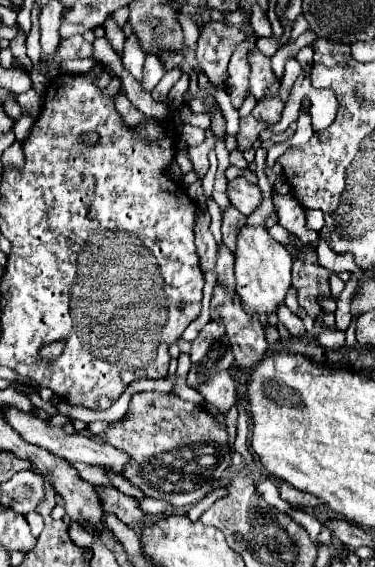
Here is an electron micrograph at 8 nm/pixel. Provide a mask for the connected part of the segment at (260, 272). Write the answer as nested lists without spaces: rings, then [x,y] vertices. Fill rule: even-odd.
[[[244,225],[238,235],[238,249],[236,249],[236,293],[242,301],[242,307],[250,317],[254,315],[272,315],[278,311],[278,305],[284,303],[286,293],[292,285],[292,257],[286,247],[274,241],[266,227],[250,227]]]

